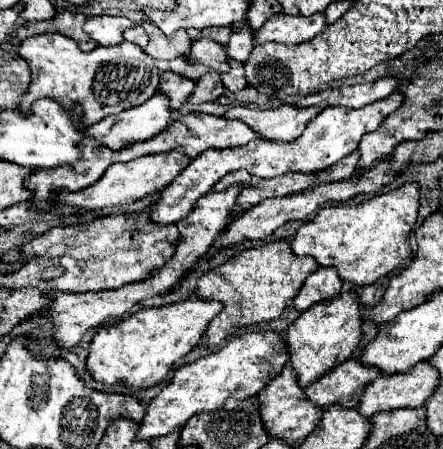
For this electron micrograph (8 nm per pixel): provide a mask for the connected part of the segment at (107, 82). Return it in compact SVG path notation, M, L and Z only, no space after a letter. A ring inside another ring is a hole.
M44 33L22 41L18 53L28 61L32 75L20 107L28 109L36 99L44 97L54 99L70 113L72 121L82 119L80 129L86 129L108 115L138 107L158 91L160 73L154 67L154 59L128 41L108 47L100 45L94 51L84 53L74 39L58 33ZM74 107L80 107L80 113L76 113Z

